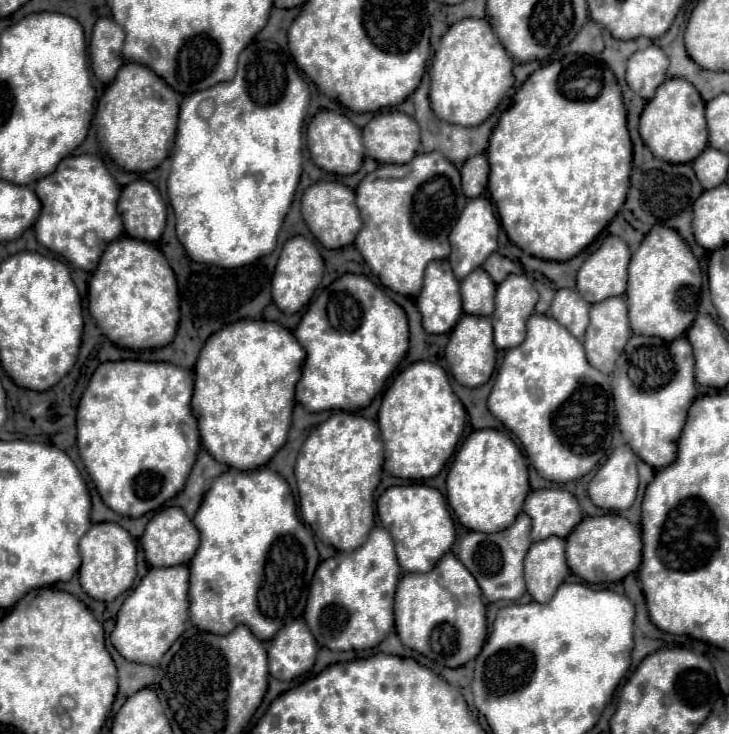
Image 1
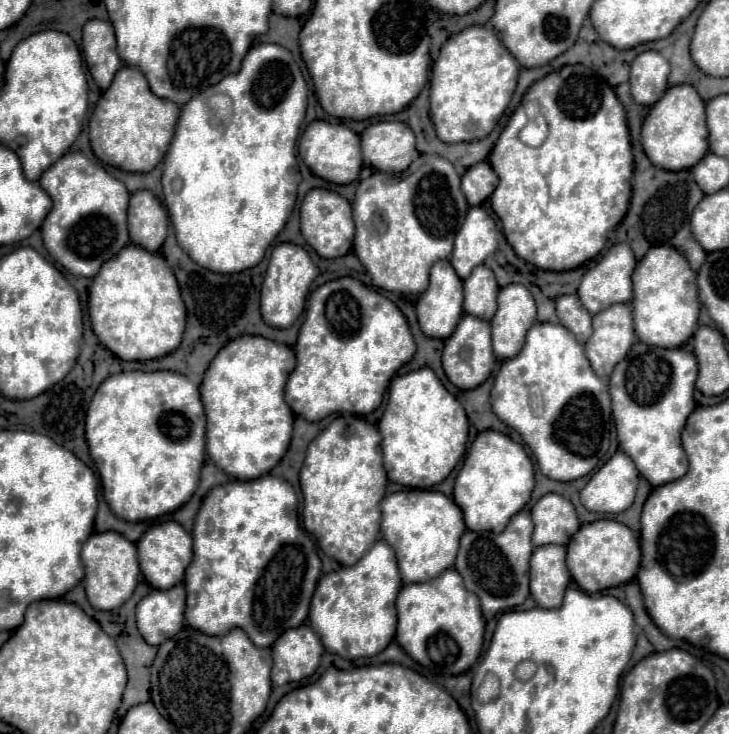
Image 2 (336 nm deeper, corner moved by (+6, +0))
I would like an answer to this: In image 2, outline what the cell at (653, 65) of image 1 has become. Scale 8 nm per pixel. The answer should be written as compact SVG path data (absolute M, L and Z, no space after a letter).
M644 51L632 61L630 87L632 97L640 105L654 105L668 87L670 63L658 51Z

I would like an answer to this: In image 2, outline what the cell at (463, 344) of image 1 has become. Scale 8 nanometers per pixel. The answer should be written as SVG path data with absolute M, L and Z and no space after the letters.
M464 315L454 331L446 339L444 351L442 351L442 365L450 379L460 389L474 389L480 383L484 383L494 367L494 353L492 353L492 339L490 339L490 323L472 315Z

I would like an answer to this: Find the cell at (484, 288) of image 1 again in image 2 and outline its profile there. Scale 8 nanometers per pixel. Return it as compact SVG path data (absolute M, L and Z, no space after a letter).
M480 265L476 267L468 279L464 279L464 313L490 321L496 311L496 295L498 283L494 273Z

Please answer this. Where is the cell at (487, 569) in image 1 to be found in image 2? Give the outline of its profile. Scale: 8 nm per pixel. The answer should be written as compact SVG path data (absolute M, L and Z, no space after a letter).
M524 509L518 515L514 515L508 527L498 535L474 531L466 531L462 535L454 567L462 575L466 589L478 595L486 619L492 619L500 611L522 605L528 597L528 559L534 549L530 541L532 529L534 525L530 513Z

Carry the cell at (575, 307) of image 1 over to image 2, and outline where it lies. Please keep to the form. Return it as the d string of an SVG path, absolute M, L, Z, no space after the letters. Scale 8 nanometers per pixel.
M562 295L556 299L556 315L560 323L570 329L580 343L592 335L592 315L582 307L578 295Z

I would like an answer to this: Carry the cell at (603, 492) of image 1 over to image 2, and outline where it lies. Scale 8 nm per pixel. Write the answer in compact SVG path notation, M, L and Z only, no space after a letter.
M616 451L580 491L580 501L594 513L622 513L632 505L636 487L638 471L632 459Z

